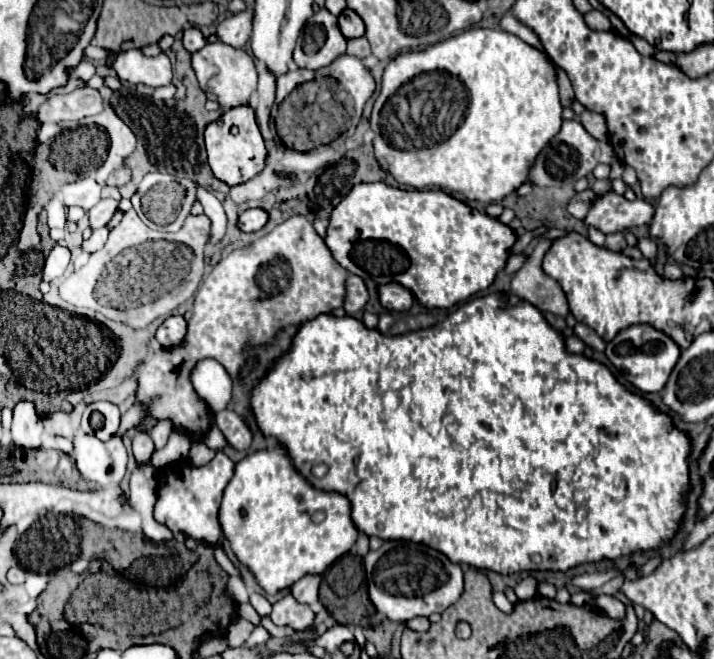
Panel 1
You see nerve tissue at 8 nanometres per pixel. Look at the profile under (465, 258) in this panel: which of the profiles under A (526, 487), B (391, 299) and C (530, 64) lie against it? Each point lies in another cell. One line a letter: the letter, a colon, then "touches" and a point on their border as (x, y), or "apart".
A: touches (468, 299)
B: touches (408, 289)
C: touches (424, 189)

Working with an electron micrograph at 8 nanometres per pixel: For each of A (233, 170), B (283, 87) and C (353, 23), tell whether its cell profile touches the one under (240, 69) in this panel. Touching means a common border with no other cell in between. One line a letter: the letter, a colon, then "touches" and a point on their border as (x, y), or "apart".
A: touches (236, 106)
B: apart
C: apart

